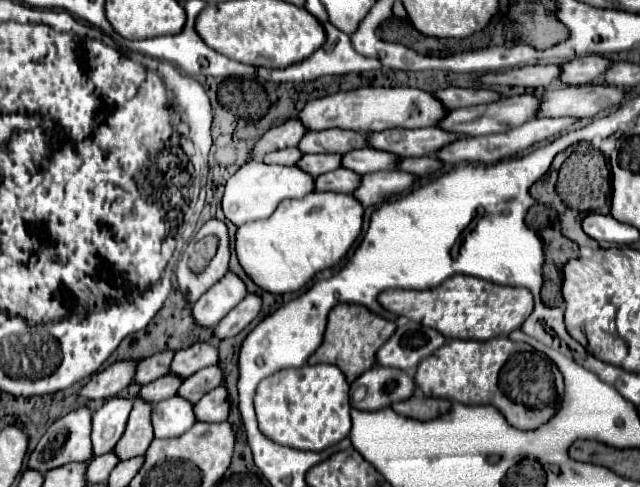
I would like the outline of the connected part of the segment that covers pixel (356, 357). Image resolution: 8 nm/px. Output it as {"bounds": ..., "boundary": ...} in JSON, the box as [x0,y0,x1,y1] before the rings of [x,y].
{"bounds":[307,303,395,383],"boundary":[[[337,303],[329,313],[325,339],[323,339],[321,347],[309,357],[307,363],[309,365],[315,365],[315,363],[337,365],[343,371],[347,383],[353,383],[361,373],[365,373],[367,369],[371,369],[375,365],[377,349],[393,335],[393,331],[395,331],[393,321],[387,321],[387,319],[371,313],[363,305]]]}

